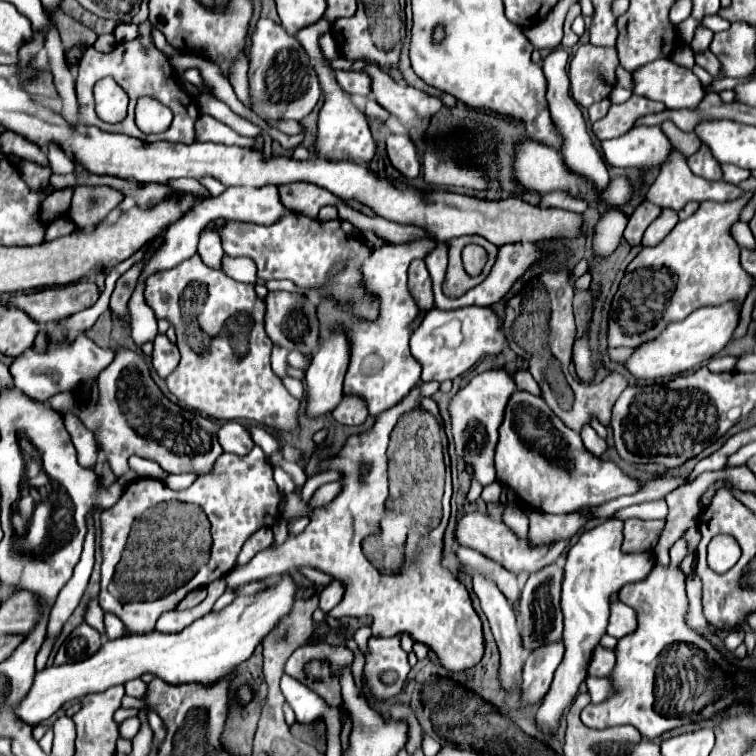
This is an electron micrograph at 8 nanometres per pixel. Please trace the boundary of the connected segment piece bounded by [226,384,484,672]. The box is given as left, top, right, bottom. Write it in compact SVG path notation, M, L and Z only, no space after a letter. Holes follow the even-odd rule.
M418 384L408 396L404 396L402 402L390 408L390 412L382 412L382 416L376 418L372 428L368 428L362 434L350 436L344 448L336 456L322 458L318 462L318 472L336 470L342 474L340 494L326 506L318 506L318 508L312 508L306 500L302 500L300 486L292 494L286 494L280 504L280 516L284 520L302 516L302 518L308 518L310 524L304 528L300 536L288 538L284 546L276 550L266 548L258 552L244 568L236 568L230 574L226 574L226 586L236 588L252 580L280 576L294 566L312 566L346 584L342 602L336 608L332 608L326 614L326 620L320 622L320 626L316 628L314 632L316 642L322 642L328 636L328 618L372 616L376 622L378 636L394 636L398 632L406 632L414 642L426 644L438 656L440 664L446 670L462 672L466 668L476 666L484 654L482 624L478 614L472 608L472 600L464 584L450 570L440 566L442 538L434 538L430 542L422 542L422 546L414 546L428 552L416 554L416 550L412 550L412 564L404 564L404 570L398 574L382 574L380 570L376 570L366 560L360 548L362 538L376 532L378 522L384 516L384 502L389 495L387 448L390 432L398 416L402 416L402 412L408 412L410 408L416 408L416 406L434 412L434 416L436 412L440 412L432 398L426 398L420 394L420 384ZM360 462L370 464L370 472L364 476L362 482L360 482Z

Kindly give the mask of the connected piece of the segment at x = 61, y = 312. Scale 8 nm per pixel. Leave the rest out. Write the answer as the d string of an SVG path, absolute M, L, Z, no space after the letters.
M74 282L60 288L44 288L34 294L14 296L8 302L22 308L38 324L58 322L74 312L90 308L100 296L100 288L94 282Z

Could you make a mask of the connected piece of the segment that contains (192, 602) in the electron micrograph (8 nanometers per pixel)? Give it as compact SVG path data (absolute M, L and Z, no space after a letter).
M205 587L193 590L178 604L176 610L191 609L201 603L207 596L207 590Z

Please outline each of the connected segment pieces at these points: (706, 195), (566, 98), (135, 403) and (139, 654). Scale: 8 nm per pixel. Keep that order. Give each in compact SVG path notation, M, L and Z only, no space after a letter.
M676 150L670 160L660 168L660 174L656 178L656 182L650 186L648 190L648 200L656 206L662 206L662 208L670 208L674 212L680 212L684 208L686 202L690 200L698 200L698 202L704 202L704 200L714 200L714 202L724 202L724 200L734 200L734 196L740 196L742 190L734 184L728 184L724 180L702 180L702 176L694 176L694 172L690 172L684 156Z
M552 50L546 58L544 58L544 74L548 80L548 104L550 104L550 114L554 118L554 124L560 128L560 134L564 136L564 146L562 146L562 156L568 164L568 168L574 168L576 174L592 180L594 184L598 184L598 188L604 188L610 180L608 170L606 170L606 162L602 160L600 152L594 148L588 132L586 132L586 122L582 118L582 112L578 108L578 104L572 100L570 96L570 82L568 82L568 72L566 72L566 64L568 64L568 54L566 50Z
M118 350L114 362L100 372L98 406L82 406L76 416L88 430L96 432L116 476L128 470L128 458L132 454L158 462L168 474L192 472L196 476L210 472L214 460L222 454L222 446L216 438L218 426L198 412L172 404L154 384L146 358L130 350Z
M282 576L274 588L268 588L258 596L236 596L234 602L222 612L210 612L178 634L154 630L146 632L146 636L108 640L94 656L82 662L50 666L38 672L28 696L16 706L16 714L30 726L38 726L48 720L62 704L92 692L104 692L114 684L140 678L144 672L150 672L168 684L212 684L228 676L240 662L250 658L262 638L278 624L284 614L290 612L292 604L294 580L290 576Z

